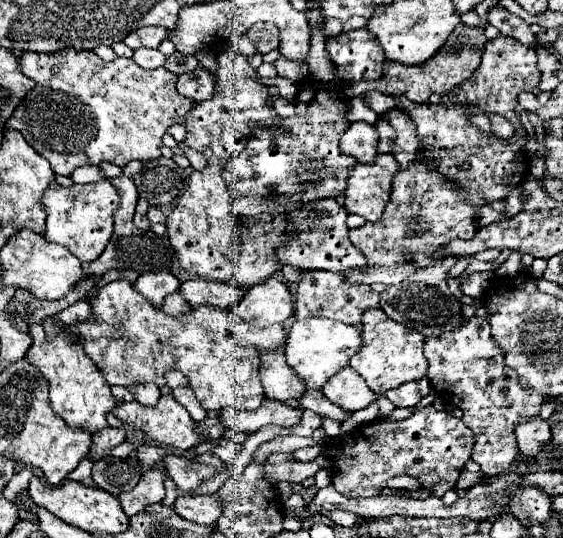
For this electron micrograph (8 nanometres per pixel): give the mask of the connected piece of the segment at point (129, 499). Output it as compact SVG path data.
M157 462L155 470L145 474L141 478L141 482L127 494L119 494L119 502L121 506L125 508L125 514L127 516L133 516L137 512L141 512L145 506L149 504L155 504L163 498L163 470L165 470L165 464L163 462Z

